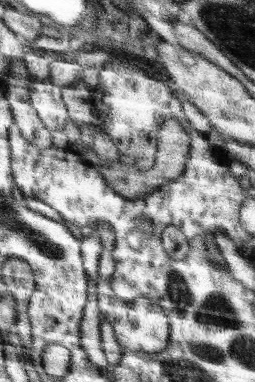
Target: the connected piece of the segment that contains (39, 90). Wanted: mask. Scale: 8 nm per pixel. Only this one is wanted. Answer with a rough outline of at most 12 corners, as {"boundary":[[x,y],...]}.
{"boundary":[[31,79],[29,103],[49,131],[69,121],[63,89]]}

